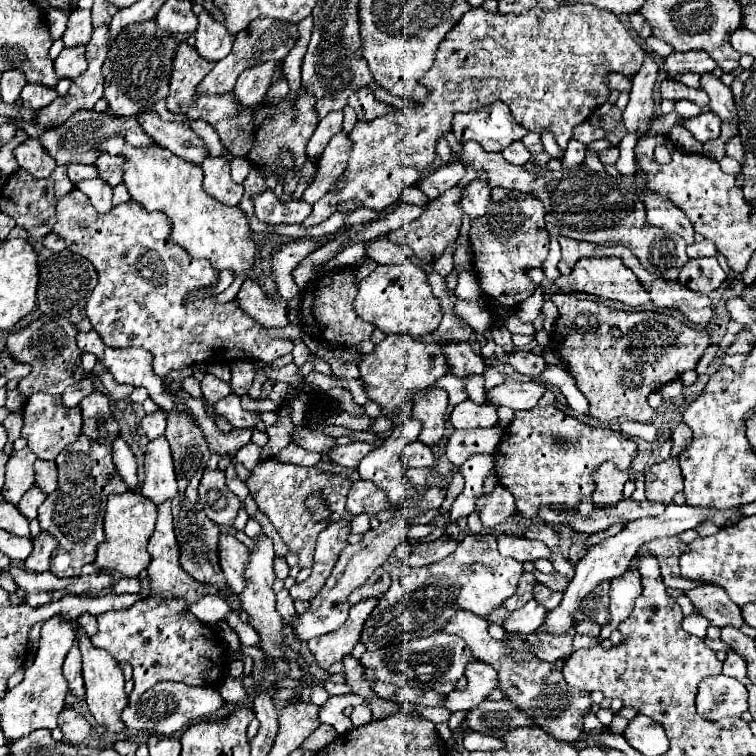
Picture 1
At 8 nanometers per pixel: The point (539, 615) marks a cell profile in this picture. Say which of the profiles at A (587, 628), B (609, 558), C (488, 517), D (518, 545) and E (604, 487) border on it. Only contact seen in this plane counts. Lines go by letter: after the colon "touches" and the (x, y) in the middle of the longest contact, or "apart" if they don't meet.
A: apart
B: touches (543, 623)
C: apart
D: apart
E: apart

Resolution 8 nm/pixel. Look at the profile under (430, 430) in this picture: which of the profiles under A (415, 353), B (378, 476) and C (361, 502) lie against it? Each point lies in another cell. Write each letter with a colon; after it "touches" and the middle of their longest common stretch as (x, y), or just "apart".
A: touches (414, 390)
B: touches (421, 424)
C: apart

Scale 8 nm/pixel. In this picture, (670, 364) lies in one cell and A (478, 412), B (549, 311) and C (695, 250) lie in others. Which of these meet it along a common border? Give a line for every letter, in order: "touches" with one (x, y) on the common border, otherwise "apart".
A: apart
B: touches (557, 317)
C: apart

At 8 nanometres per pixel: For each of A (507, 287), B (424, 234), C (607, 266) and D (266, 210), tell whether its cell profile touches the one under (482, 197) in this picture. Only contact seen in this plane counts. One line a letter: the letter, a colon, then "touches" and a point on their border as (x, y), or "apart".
A: touches (486, 208)
B: touches (459, 201)
C: apart
D: apart

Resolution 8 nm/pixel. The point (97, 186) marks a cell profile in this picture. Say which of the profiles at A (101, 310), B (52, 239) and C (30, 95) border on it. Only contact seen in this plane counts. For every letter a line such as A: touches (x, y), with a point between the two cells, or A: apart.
A: touches (91, 203)
B: apart
C: apart

